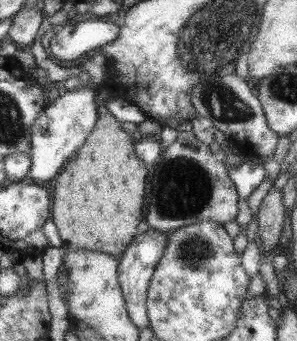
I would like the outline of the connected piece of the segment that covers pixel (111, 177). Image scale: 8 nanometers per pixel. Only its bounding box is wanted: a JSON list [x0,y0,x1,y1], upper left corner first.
[52,103,153,260]

